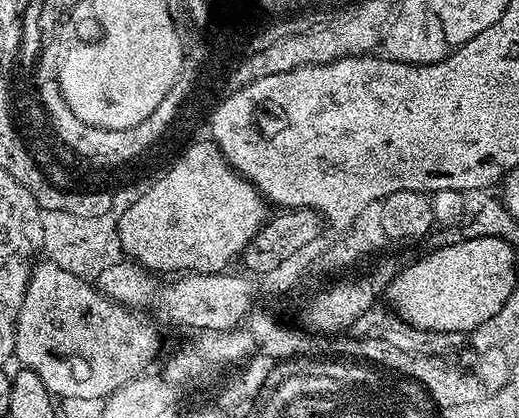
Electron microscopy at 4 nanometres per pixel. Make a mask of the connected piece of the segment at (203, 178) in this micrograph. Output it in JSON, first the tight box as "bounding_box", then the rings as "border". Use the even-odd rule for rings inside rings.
{"bounding_box":[118,146,266,273],"border":[[[197,146],[185,155],[180,166],[165,179],[157,181],[153,191],[118,221],[119,241],[126,256],[154,273],[197,273],[202,269],[225,269],[266,222],[266,200],[245,176],[229,171],[220,155],[210,146]]]}

